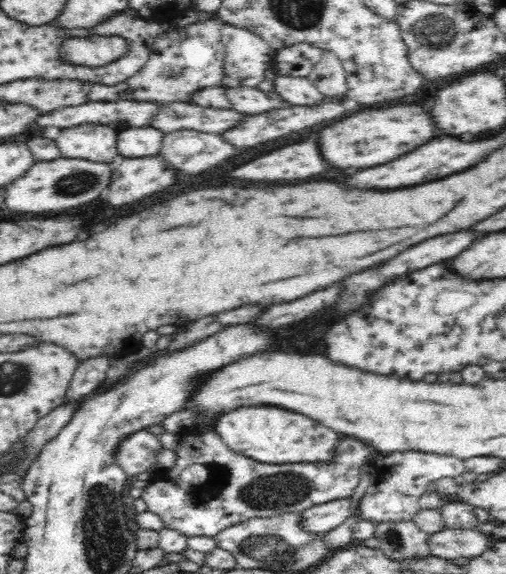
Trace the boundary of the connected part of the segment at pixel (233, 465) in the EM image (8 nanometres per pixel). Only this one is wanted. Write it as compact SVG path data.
M193 431L180 434L180 442L176 447L177 460L175 466L168 469L163 480L152 481L146 485L142 498L147 510L156 513L163 519L166 527L176 529L187 537L214 537L232 525L240 524L256 517L275 517L280 513L302 512L314 505L349 497L361 479L361 467L369 463L369 447L364 441L341 435L335 445L333 459L329 461L307 461L295 464L275 465L261 463L250 457L235 453L217 435L207 431L202 434Z

